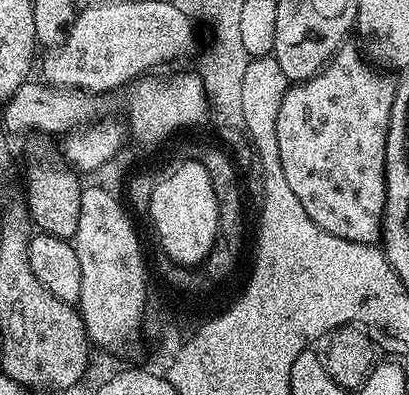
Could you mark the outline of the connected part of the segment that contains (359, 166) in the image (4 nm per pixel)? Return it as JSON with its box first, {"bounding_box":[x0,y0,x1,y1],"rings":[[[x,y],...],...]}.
{"bounding_box":[276,44,393,244],"rings":[[[342,44],[329,64],[312,78],[290,86],[280,103],[276,137],[287,185],[295,189],[299,205],[307,209],[307,217],[335,237],[376,244],[383,235],[386,135],[393,106],[389,103],[389,91],[373,95],[373,91],[381,91],[381,87],[373,87],[377,71],[364,59],[360,48],[351,44]]]}

